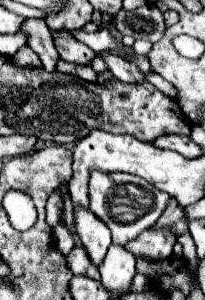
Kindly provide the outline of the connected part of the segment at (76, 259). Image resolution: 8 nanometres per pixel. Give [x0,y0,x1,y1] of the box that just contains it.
[67,247,99,279]

